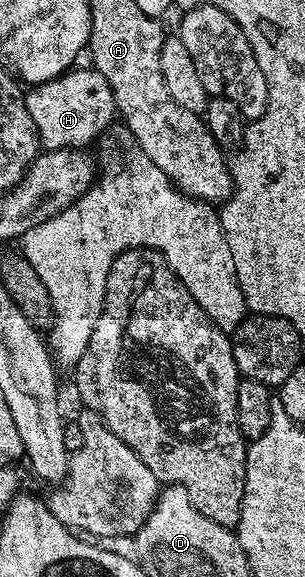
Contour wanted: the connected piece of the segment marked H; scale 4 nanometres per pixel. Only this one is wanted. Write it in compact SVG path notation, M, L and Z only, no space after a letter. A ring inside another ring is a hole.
M91 66L80 67L73 67L64 75L54 78L50 82L33 84L27 89L24 101L34 118L34 126L41 145L47 151L53 152L59 148L87 149L89 147L87 144L94 143L111 126L112 119L114 121L117 119L114 90L110 90L110 82L106 82L106 78L102 78L102 74Z

